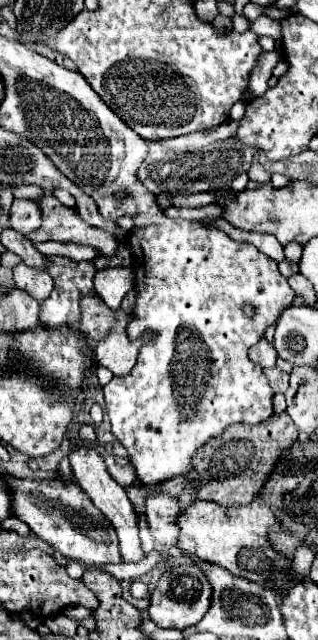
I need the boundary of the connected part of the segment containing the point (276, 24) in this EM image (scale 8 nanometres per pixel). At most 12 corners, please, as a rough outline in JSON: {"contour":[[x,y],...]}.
{"contour":[[259,16],[251,30],[281,40],[281,22]]}

